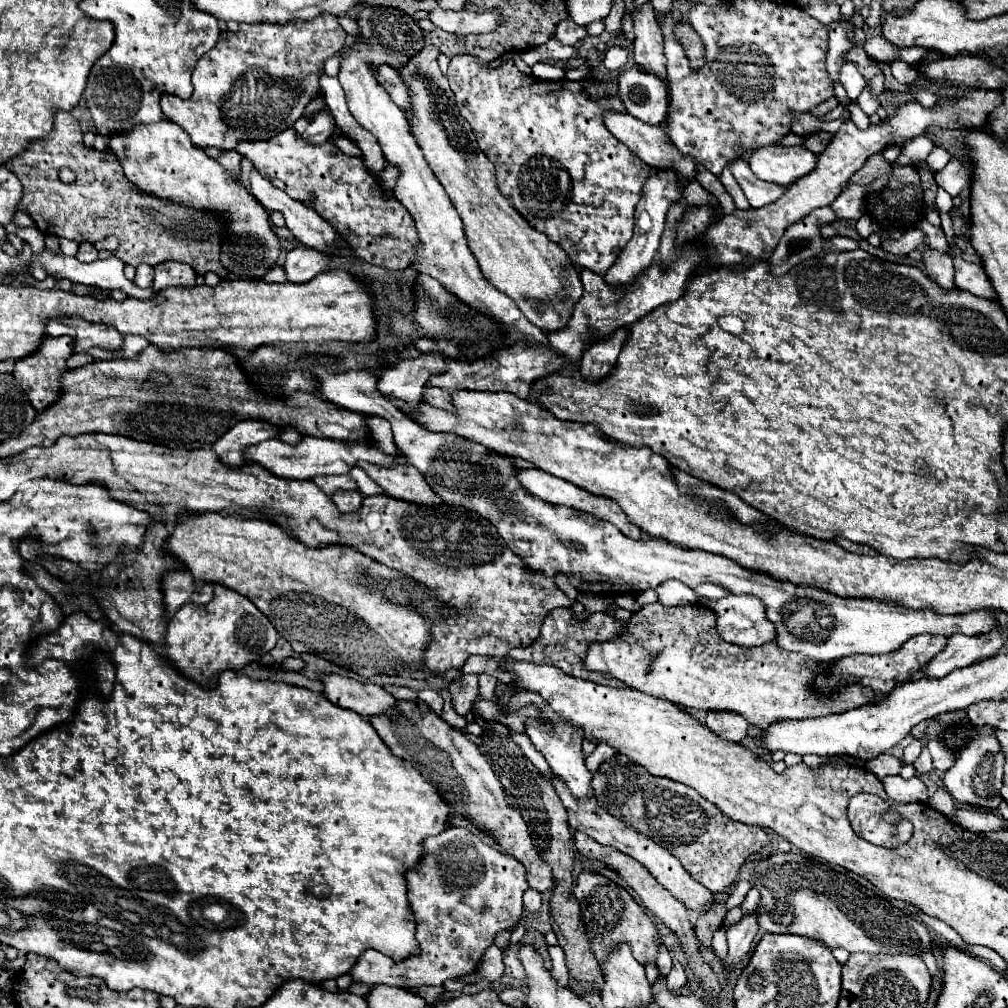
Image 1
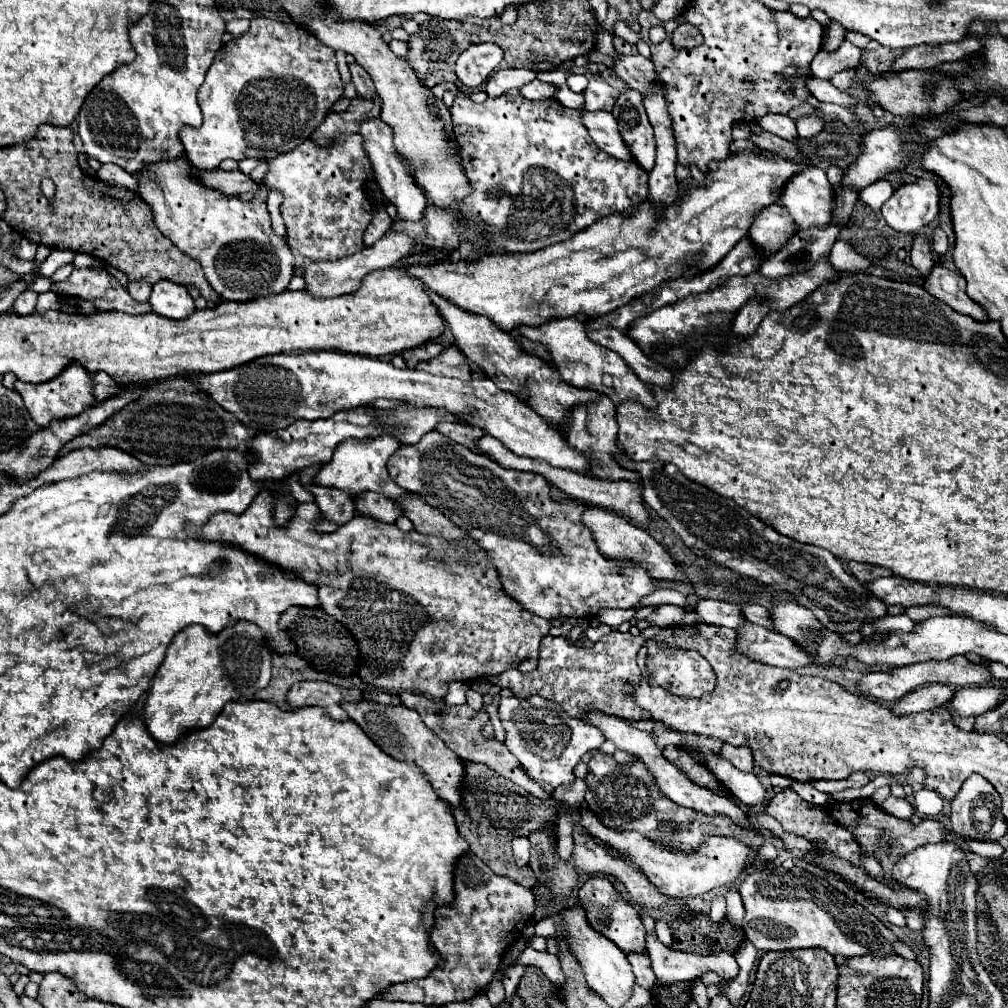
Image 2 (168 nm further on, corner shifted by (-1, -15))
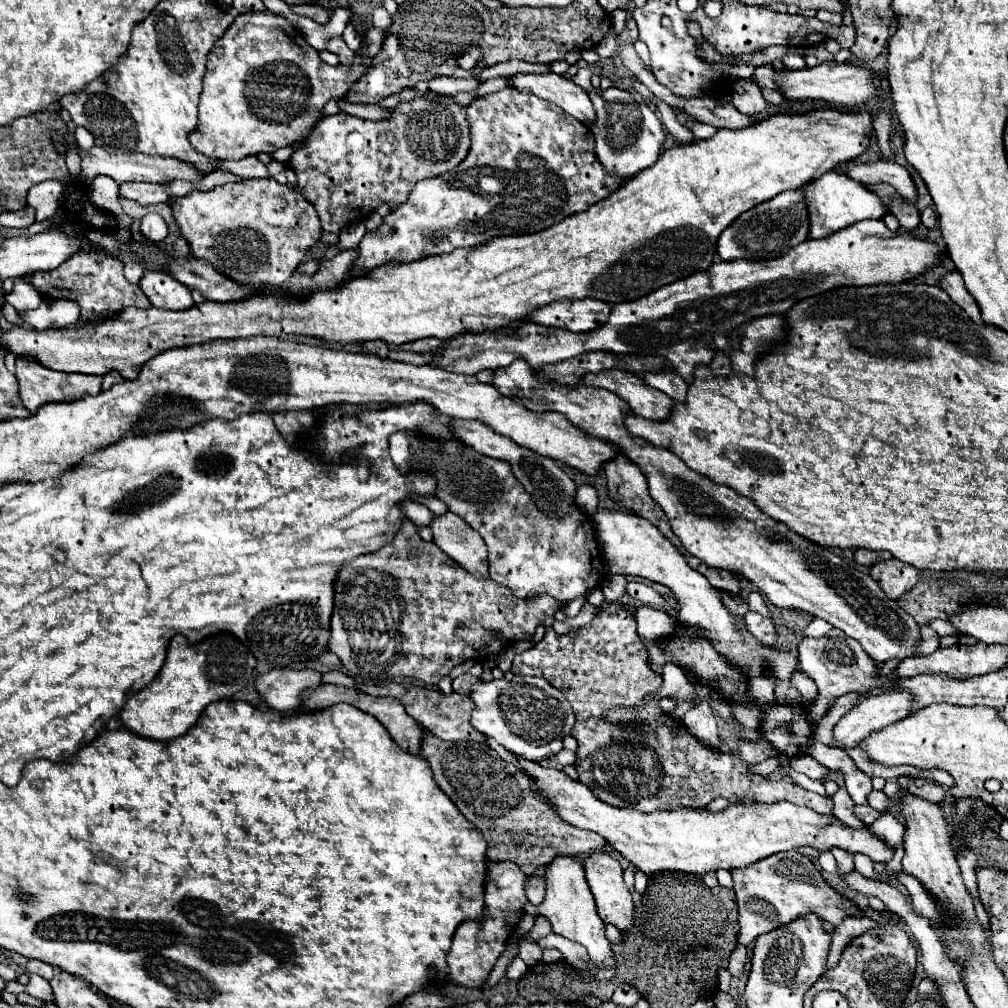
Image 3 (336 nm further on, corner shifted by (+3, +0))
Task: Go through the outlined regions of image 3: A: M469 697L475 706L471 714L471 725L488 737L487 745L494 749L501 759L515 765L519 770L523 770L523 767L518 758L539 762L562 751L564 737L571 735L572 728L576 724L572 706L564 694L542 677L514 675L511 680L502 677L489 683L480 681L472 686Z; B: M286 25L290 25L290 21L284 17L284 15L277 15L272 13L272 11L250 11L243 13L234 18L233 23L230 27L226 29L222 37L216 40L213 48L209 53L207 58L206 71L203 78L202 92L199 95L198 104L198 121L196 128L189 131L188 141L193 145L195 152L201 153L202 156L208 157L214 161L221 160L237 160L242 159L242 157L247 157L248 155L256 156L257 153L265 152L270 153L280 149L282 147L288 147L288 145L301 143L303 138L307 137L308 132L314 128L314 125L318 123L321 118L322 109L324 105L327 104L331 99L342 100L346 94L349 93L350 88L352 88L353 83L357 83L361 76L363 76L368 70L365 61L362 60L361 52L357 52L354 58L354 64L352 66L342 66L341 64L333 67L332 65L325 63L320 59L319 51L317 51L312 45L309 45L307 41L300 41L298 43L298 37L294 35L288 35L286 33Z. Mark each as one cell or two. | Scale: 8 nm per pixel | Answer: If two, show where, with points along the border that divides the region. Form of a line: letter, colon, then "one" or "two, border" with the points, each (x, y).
A: two, border (488, 737), (490, 736), (496, 740), (517, 758)
B: one

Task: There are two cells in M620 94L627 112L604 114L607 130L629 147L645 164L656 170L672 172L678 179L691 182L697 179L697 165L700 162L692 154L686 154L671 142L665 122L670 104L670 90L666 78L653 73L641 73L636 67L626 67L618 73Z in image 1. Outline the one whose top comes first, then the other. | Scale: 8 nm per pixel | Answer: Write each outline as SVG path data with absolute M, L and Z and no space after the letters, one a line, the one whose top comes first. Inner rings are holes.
M626 67L618 73L620 94L627 114L651 125L665 124L670 104L666 78Z
M607 112L604 114L604 123L607 130L617 137L623 145L629 147L633 153L637 154L645 164L656 170L666 170L672 172L678 179L684 182L691 182L697 179L697 165L700 162L692 154L686 154L671 142L669 134L667 134L665 124L651 125L633 117L631 114Z

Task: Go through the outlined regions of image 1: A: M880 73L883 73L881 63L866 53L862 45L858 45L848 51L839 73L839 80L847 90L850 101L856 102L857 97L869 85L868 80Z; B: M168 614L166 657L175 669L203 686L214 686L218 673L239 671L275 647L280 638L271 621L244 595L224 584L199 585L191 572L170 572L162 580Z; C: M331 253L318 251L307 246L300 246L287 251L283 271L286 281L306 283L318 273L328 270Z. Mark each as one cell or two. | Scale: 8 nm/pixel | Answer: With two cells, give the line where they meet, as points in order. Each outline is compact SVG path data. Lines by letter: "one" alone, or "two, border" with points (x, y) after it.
A: two, border (846, 60), (851, 60), (857, 70), (867, 80)
B: two, border (212, 584), (212, 596), (208, 601), (204, 603), (185, 602), (170, 617), (170, 620)
C: one

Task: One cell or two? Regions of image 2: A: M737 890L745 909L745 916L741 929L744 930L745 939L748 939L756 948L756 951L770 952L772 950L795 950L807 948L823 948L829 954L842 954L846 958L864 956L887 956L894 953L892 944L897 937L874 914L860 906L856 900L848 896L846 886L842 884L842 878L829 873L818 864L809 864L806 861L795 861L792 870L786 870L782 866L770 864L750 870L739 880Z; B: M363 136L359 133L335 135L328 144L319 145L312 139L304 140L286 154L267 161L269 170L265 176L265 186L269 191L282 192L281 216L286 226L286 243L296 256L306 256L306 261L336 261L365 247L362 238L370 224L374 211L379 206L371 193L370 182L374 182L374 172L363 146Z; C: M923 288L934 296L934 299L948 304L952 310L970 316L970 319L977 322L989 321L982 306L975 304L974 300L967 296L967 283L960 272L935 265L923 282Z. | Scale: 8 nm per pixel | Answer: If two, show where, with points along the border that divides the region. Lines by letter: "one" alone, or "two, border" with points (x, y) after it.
A: one
B: one
C: one

